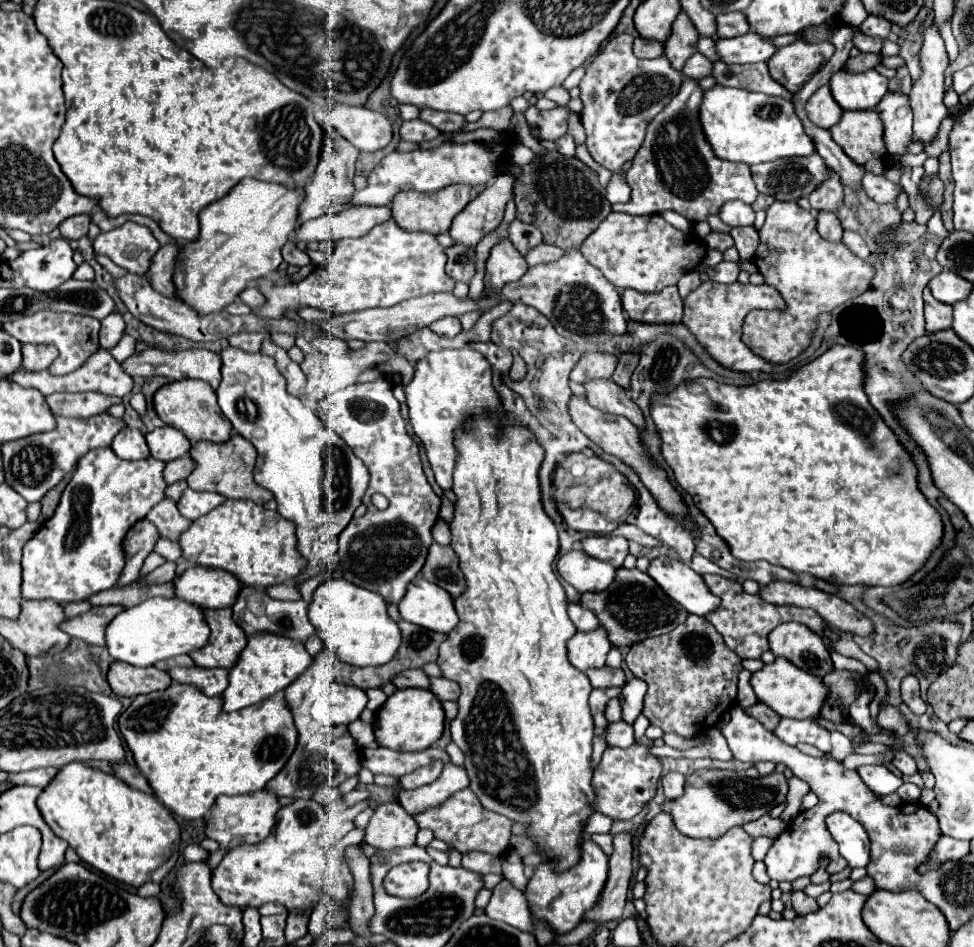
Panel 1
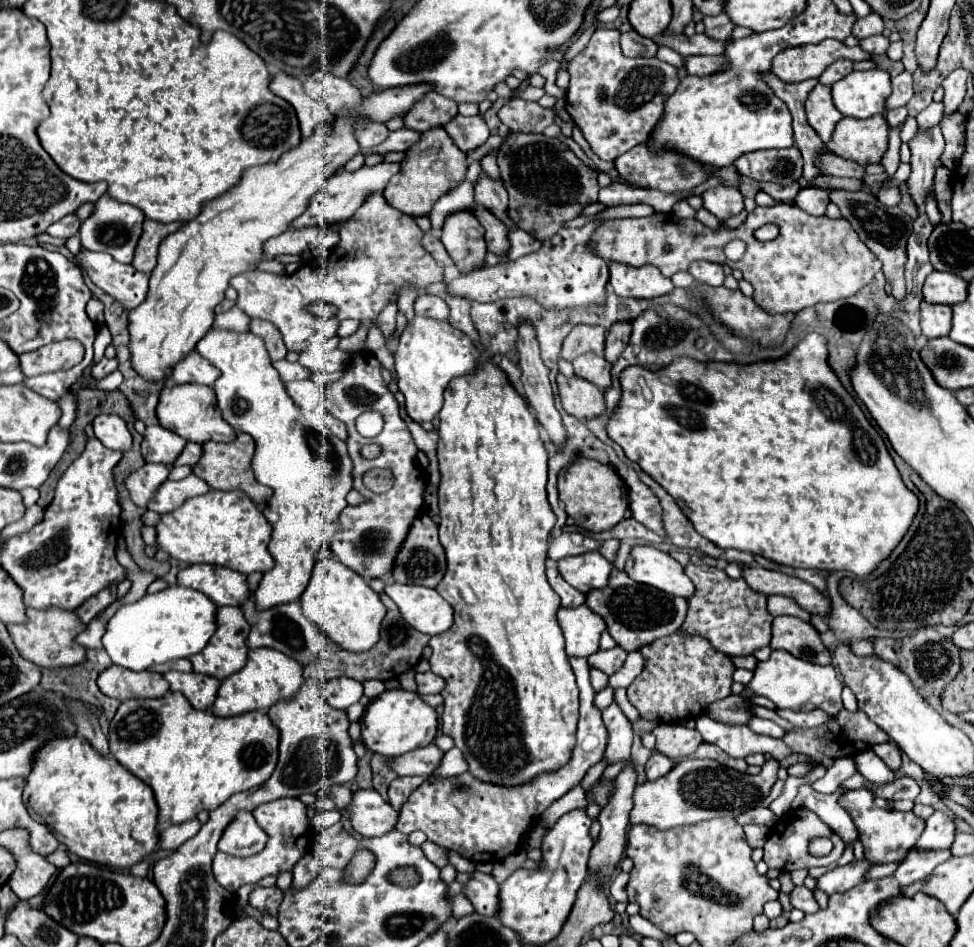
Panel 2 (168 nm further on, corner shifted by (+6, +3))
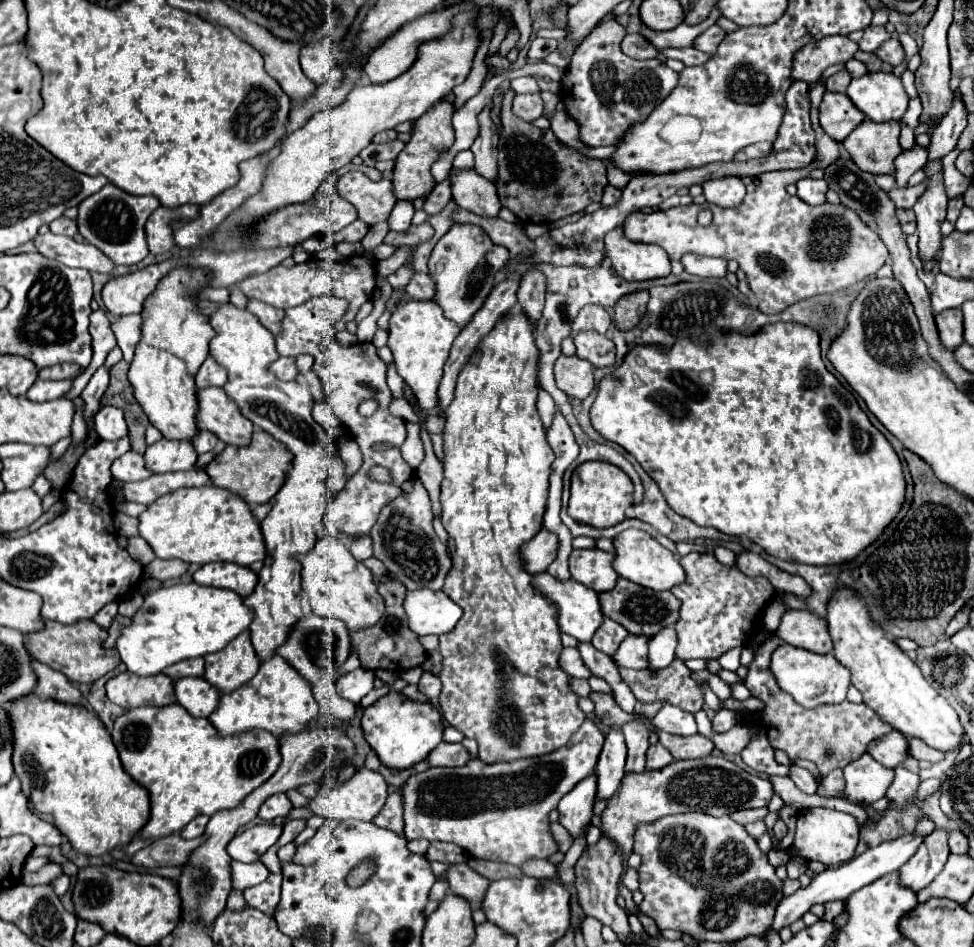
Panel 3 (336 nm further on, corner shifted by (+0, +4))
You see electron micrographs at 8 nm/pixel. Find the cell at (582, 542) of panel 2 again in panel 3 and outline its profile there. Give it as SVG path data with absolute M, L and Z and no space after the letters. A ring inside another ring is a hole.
M540 530L540 534L536 534L536 538L532 538L528 542L528 546L524 546L524 562L526 562L526 570L540 574L548 568L548 564L556 558L558 552L558 536L554 532L548 530Z

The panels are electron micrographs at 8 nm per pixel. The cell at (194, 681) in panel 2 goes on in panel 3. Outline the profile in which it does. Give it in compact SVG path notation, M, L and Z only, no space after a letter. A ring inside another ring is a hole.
M204 678L176 680L176 700L196 718L208 718L220 700L220 690Z

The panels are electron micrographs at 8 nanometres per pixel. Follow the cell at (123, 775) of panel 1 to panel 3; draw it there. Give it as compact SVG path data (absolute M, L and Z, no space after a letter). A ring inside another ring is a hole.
M34 660L32 666L34 666L36 676L38 676L38 684L36 684L36 690L34 690L36 696L52 698L56 702L66 702L70 706L86 706L80 690L74 688L64 674L40 664L38 660Z

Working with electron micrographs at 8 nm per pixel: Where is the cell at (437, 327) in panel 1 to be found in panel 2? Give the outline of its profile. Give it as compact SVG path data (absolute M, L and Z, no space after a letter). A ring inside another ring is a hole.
M422 293L418 295L416 303L414 303L414 311L416 315L424 315L424 317L432 317L432 319L438 319L438 321L448 321L448 305L436 297L436 295L430 295L430 293Z

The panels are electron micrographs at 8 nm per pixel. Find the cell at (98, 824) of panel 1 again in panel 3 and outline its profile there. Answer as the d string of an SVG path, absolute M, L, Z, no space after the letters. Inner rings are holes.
M34 694L12 702L10 714L14 726L14 774L22 780L22 792L26 794L28 790L28 800L36 816L56 826L62 836L70 840L72 848L86 856L102 856L128 846L148 822L150 796L146 788L138 786L138 782L126 774L100 718L88 708L40 700Z

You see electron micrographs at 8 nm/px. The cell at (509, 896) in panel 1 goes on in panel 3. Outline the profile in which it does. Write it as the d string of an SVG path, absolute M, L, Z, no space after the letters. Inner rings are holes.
M454 864L450 866L450 870L446 872L446 880L450 884L450 890L468 900L472 908L478 908L484 900L484 894L490 886L490 880L482 874L478 874L476 870L472 870L468 864Z

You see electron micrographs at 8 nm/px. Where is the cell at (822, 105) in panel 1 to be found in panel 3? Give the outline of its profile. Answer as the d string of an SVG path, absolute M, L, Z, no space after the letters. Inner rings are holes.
M824 92L820 102L820 126L828 136L842 142L862 120L864 114L850 102L846 94Z

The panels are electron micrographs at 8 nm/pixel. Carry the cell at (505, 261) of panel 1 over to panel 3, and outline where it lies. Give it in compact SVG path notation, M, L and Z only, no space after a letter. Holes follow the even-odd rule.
M452 170L452 198L460 208L482 216L496 218L502 204L498 200L496 186L486 178L480 178L474 170Z

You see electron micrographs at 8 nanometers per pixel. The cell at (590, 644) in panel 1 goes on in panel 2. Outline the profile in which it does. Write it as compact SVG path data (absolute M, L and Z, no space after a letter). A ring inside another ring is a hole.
M586 603L578 607L560 607L558 623L566 639L566 653L570 657L590 657L598 651L600 635L606 629L606 623L598 613L590 611Z

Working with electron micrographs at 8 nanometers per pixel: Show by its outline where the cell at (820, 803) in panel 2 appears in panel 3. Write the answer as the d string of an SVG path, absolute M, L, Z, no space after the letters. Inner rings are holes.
M790 766L790 778L794 780L794 784L796 784L802 792L806 792L806 794L816 794L818 782L814 780L814 776L812 776L808 770L798 768L798 766Z

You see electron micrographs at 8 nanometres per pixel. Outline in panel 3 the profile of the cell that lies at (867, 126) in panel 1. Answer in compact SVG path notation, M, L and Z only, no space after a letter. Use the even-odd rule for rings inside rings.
M864 118L842 146L860 170L868 170L870 174L892 174L894 158L902 152L898 134L900 124L896 120L876 124L870 118Z

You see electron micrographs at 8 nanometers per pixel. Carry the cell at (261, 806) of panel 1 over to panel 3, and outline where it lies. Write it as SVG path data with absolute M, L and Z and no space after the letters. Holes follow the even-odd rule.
M258 824L246 828L242 834L236 834L236 838L230 840L226 850L232 860L256 862L272 844L278 842L280 836L282 824Z

